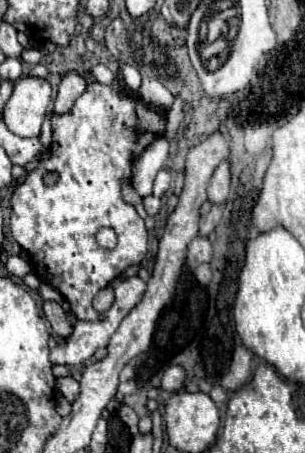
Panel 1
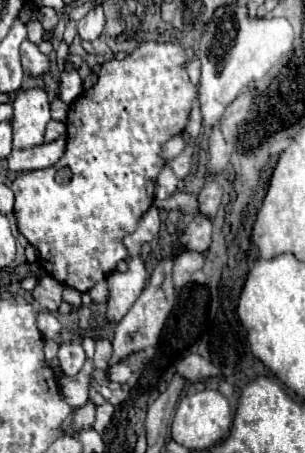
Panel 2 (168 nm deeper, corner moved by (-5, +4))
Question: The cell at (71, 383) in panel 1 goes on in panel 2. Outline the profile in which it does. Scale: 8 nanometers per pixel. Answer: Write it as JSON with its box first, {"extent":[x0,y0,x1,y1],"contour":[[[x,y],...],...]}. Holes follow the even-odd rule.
{"extent":[58,343,86,375],"contour":[[[60,343],[60,347],[58,347],[58,361],[60,361],[60,367],[62,367],[64,375],[76,375],[80,371],[84,359],[86,359],[86,353],[84,353],[82,345]]]}

